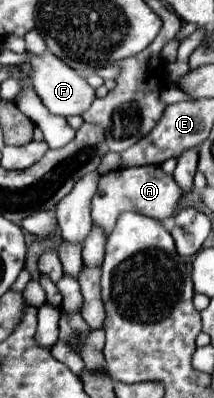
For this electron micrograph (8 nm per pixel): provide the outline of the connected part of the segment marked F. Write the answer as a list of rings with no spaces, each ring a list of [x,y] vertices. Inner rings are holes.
[[[46,51],[44,55],[32,55],[30,63],[34,69],[30,79],[34,81],[36,93],[54,115],[70,117],[70,115],[84,115],[84,111],[88,111],[88,107],[96,99],[96,91],[94,91],[94,87],[88,85],[88,81],[84,77],[80,77],[76,71],[72,71],[66,63],[60,63],[60,59],[56,59],[50,51]]]

